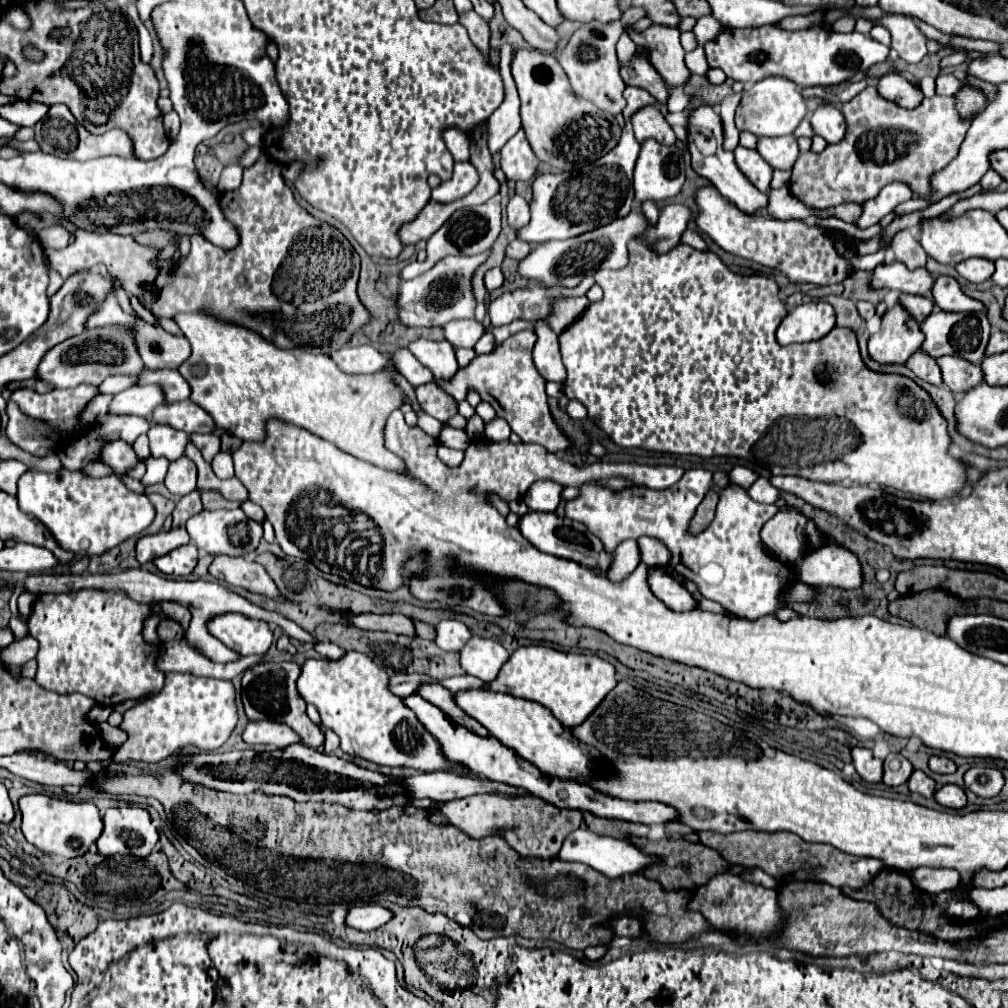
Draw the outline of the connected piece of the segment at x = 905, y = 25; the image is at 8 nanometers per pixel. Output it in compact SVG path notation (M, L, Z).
M884 15L880 19L870 19L874 25L884 25L890 31L890 47L908 63L918 63L928 55L926 35L918 29L912 17L906 15Z

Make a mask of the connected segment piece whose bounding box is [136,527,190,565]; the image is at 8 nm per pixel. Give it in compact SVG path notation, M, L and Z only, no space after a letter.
M170 529L170 531L160 531L156 535L146 535L142 539L138 539L136 545L136 559L140 565L154 561L156 557L162 557L166 553L170 553L176 547L182 547L190 541L186 529Z

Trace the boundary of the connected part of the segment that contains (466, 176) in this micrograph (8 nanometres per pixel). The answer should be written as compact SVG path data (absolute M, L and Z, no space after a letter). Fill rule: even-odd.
M470 161L454 163L452 179L444 181L440 187L432 189L432 201L436 203L452 203L456 199L466 197L478 183L478 171Z

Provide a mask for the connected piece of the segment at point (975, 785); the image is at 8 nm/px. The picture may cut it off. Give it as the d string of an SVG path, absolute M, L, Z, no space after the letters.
M972 767L964 775L964 783L978 797L996 797L1004 787L1004 777L998 769Z

